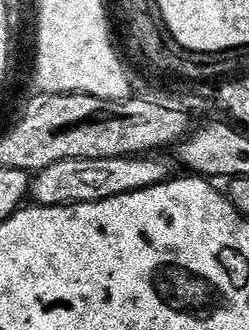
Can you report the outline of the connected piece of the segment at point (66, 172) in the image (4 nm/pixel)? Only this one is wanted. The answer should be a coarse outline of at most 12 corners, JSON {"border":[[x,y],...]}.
{"border":[[161,156],[72,158],[40,171],[31,198],[78,206],[168,182]]}

